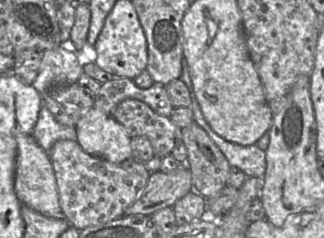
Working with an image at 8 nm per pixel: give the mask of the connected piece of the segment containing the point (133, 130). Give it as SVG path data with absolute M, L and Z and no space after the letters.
M126 99L112 112L131 138L145 136L151 142L154 156L161 159L170 155L182 142L182 130L169 117L154 112L147 104L136 99Z

